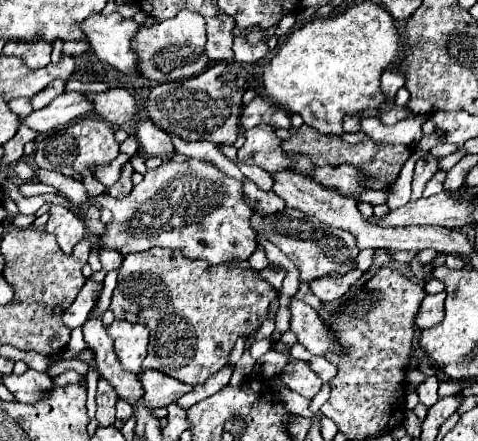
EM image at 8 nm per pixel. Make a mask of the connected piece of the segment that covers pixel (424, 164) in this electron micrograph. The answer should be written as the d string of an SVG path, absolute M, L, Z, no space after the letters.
M430 154L417 161L414 168L410 201L417 201L422 197L426 183L438 170L438 159L435 159Z

